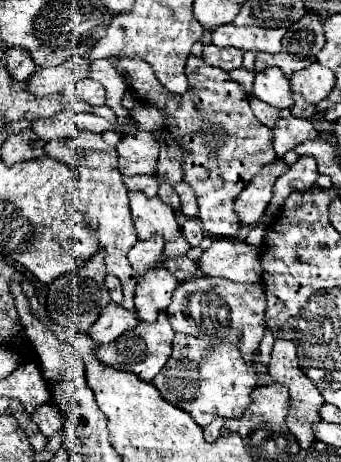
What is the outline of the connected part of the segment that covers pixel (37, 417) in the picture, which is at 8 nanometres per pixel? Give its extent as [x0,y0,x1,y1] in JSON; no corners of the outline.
[33,404,63,438]

